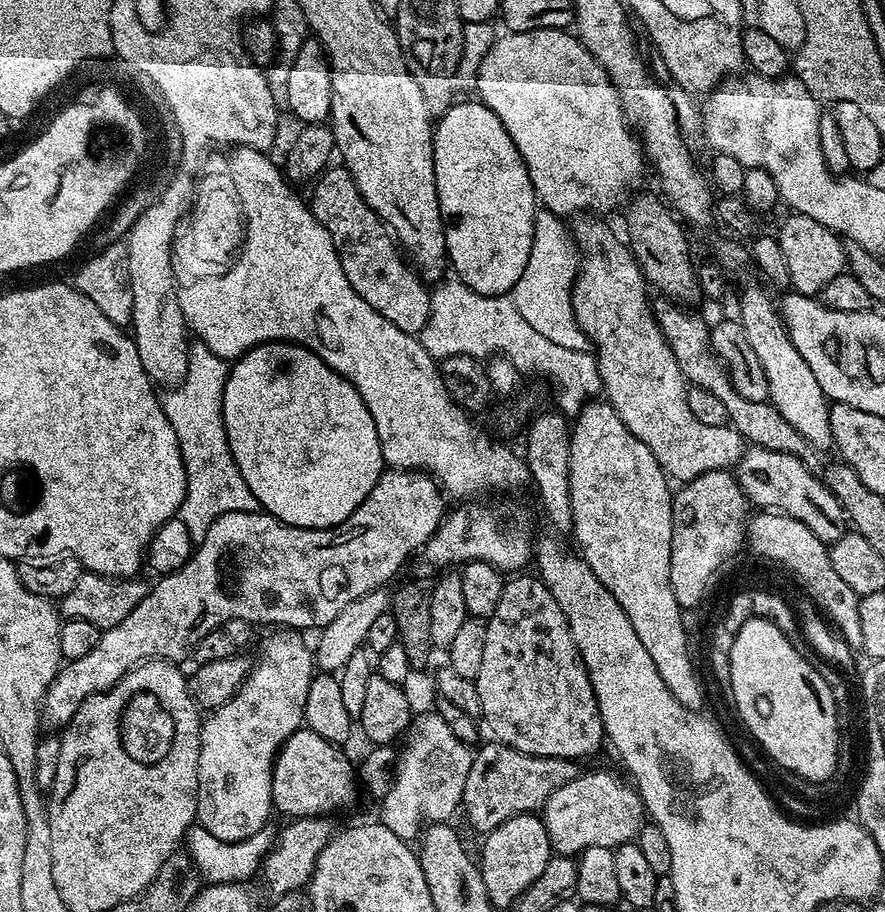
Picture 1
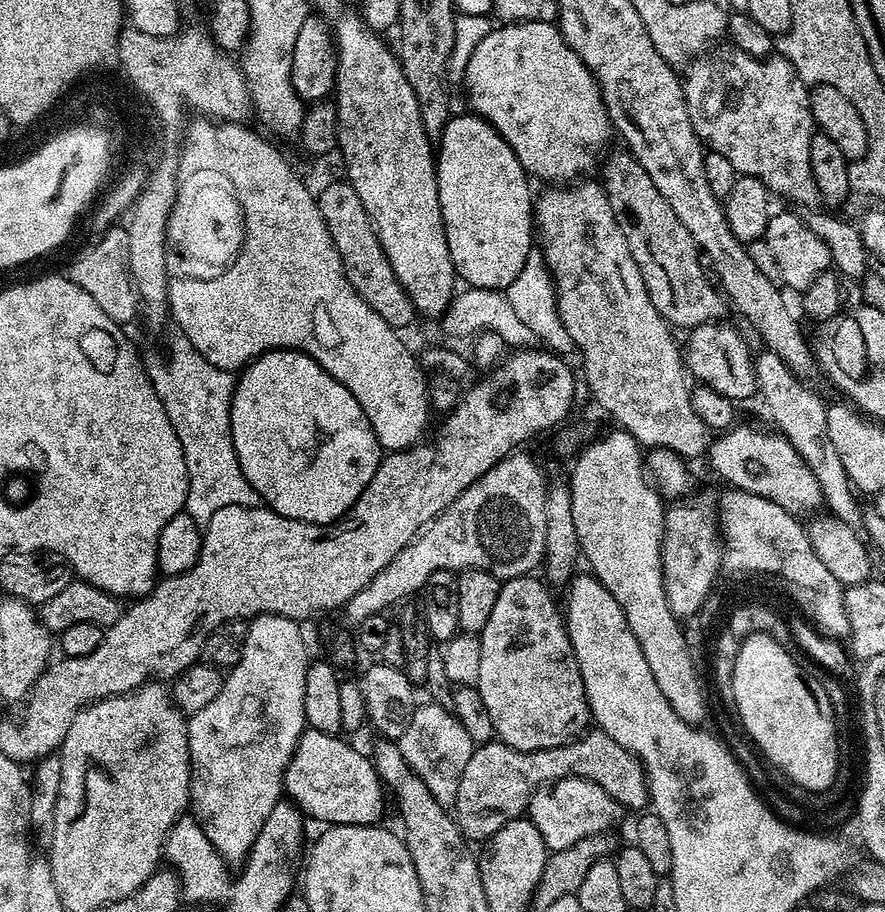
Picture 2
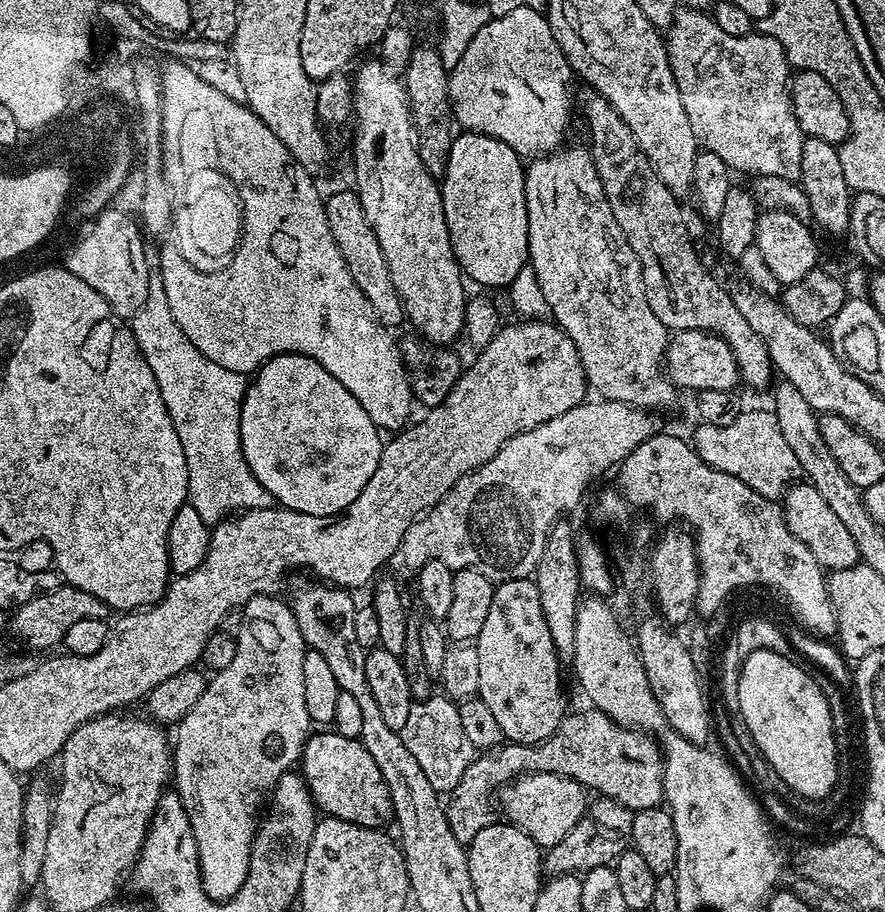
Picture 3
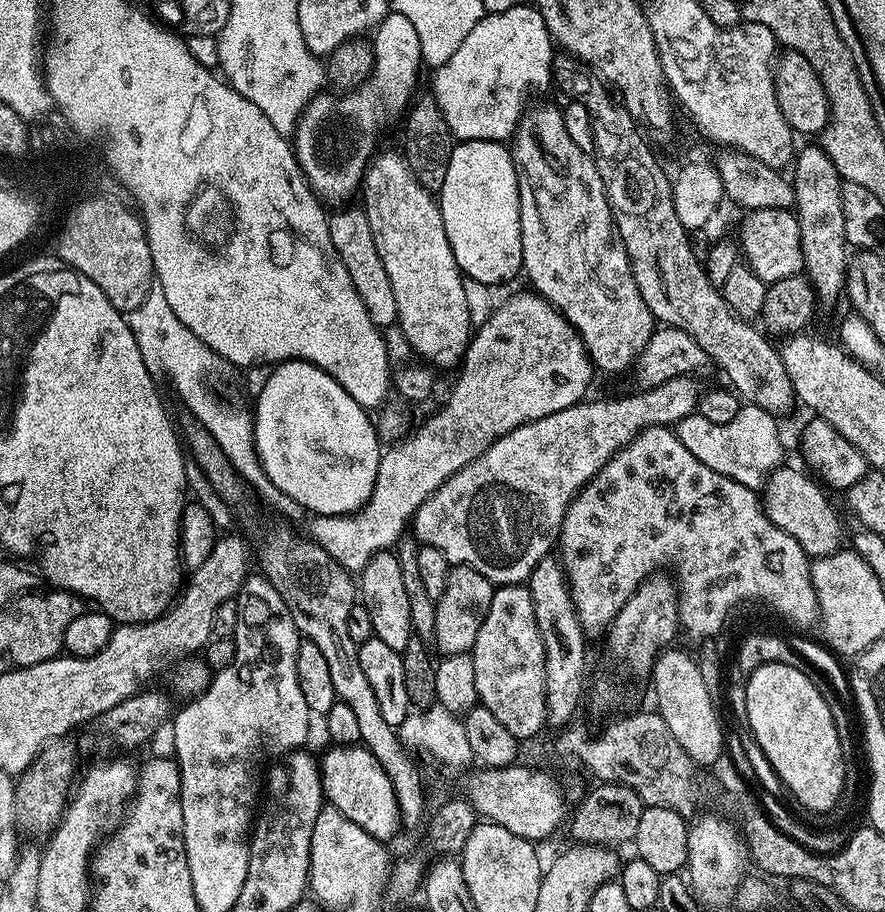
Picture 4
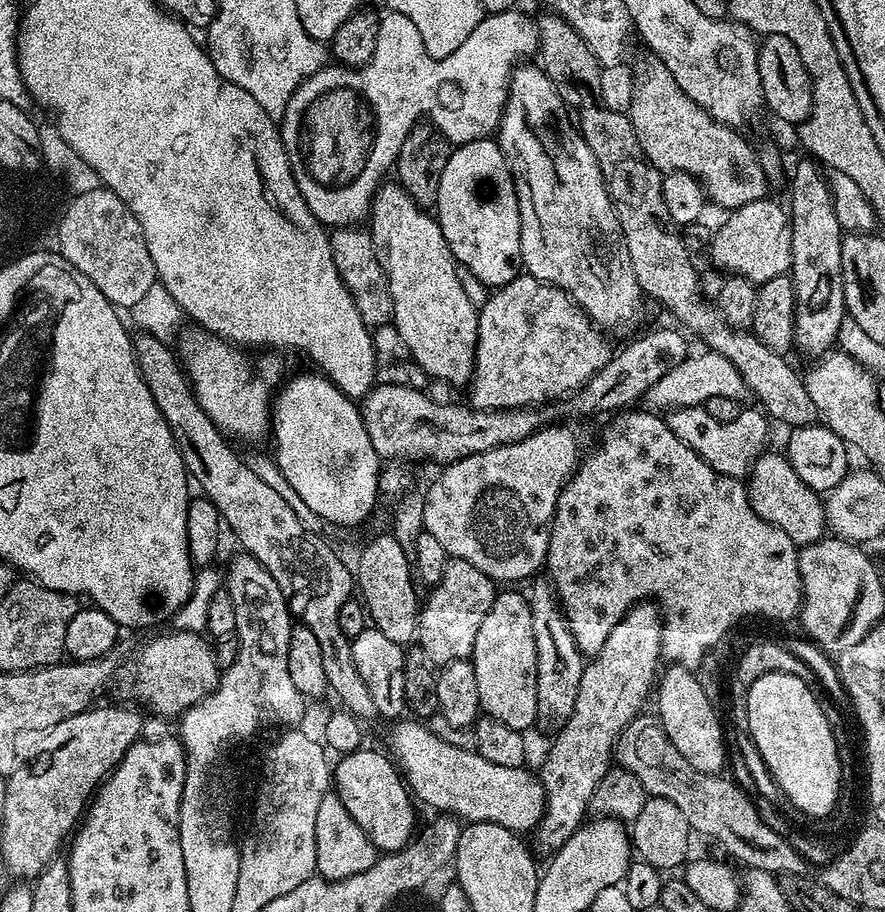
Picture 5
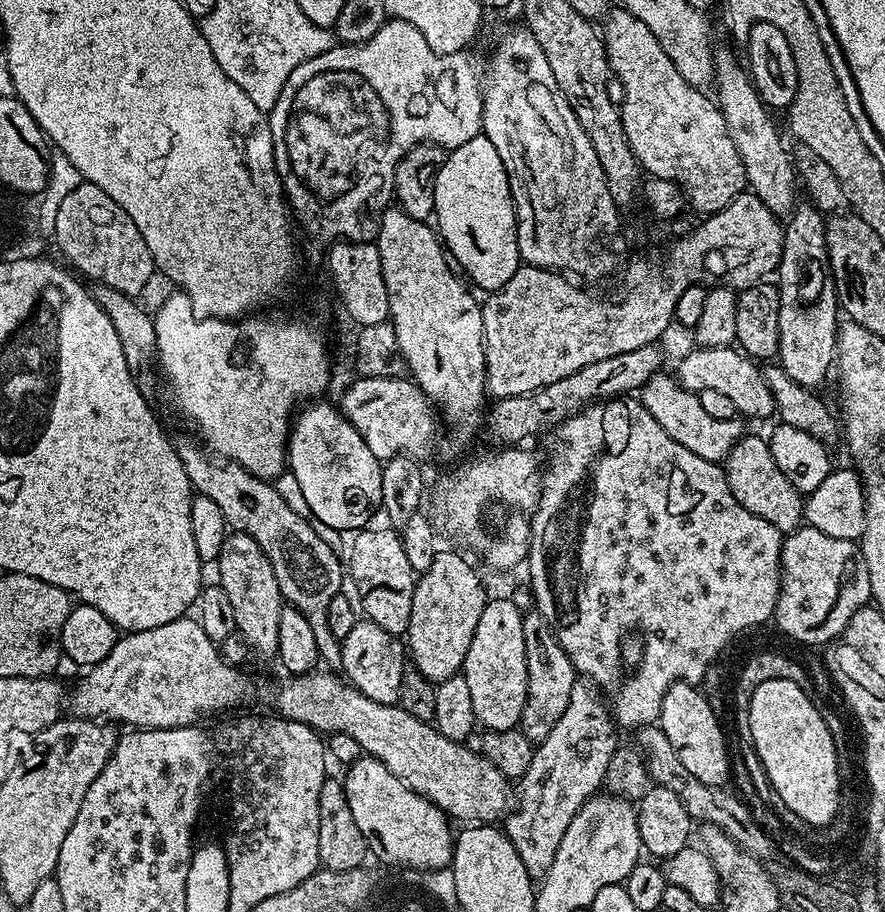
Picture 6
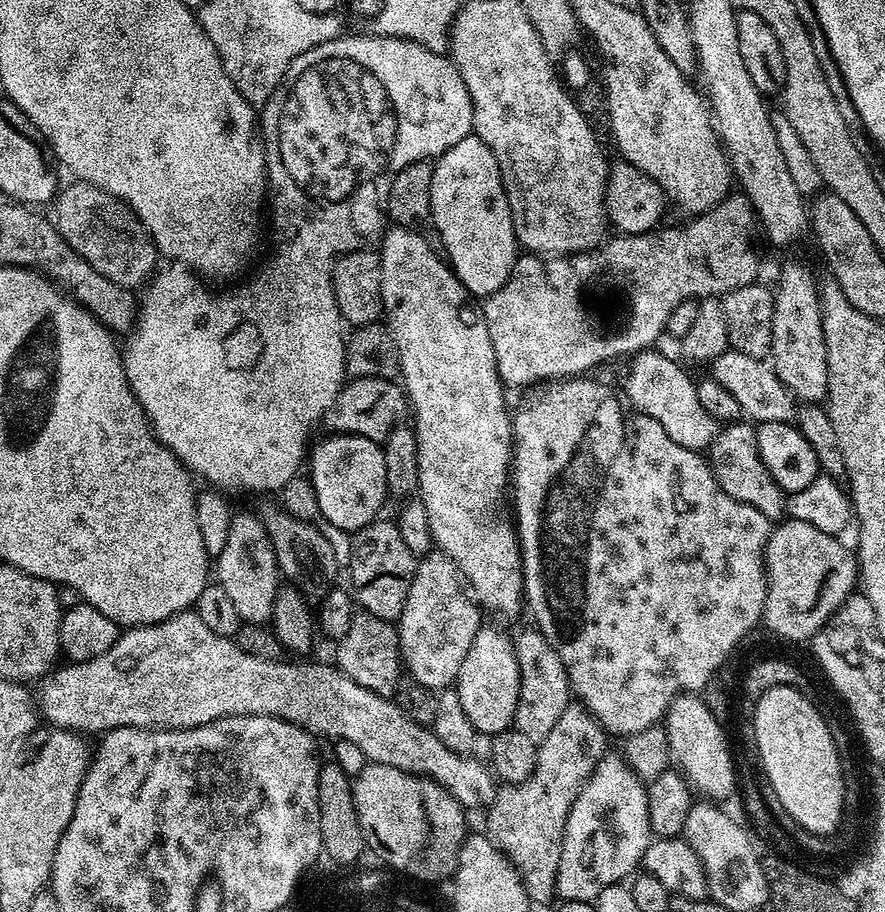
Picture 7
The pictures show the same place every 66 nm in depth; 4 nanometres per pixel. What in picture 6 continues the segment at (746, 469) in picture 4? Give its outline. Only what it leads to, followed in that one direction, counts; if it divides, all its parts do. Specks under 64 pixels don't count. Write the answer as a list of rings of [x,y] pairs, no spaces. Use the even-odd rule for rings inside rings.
[[[661,370],[644,383],[638,392],[639,403],[656,419],[658,426],[662,426],[662,430],[666,430],[670,438],[674,438],[674,442],[682,442],[682,446],[698,454],[698,458],[706,458],[713,462],[727,460],[732,448],[745,435],[746,428],[740,425],[739,419],[719,420],[706,414],[706,410],[702,410],[699,395],[687,392],[675,375],[668,373],[667,376],[666,372]]]

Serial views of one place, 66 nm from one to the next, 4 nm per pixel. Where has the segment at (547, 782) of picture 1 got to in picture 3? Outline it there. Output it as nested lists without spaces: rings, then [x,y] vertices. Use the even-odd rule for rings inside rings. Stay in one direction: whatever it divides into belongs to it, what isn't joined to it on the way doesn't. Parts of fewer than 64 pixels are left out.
[[[585,707],[585,712],[569,711],[560,729],[541,744],[505,743],[477,755],[470,762],[446,800],[450,830],[462,845],[468,845],[480,830],[494,823],[498,808],[494,797],[505,784],[518,776],[533,772],[553,772],[592,788],[601,797],[616,800],[633,813],[661,807],[664,800],[664,762],[662,749],[649,733],[635,728],[623,728],[597,708]]]

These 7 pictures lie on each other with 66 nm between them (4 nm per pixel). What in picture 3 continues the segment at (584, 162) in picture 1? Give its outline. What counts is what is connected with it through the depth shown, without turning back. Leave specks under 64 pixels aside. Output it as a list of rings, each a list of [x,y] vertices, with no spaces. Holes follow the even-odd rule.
[[[519,8],[505,16],[492,17],[474,34],[474,42],[466,46],[466,54],[462,54],[458,66],[450,70],[448,96],[452,99],[455,123],[459,127],[461,124],[461,129],[506,142],[521,158],[539,158],[565,143],[564,123],[572,108],[572,96],[568,93],[572,80],[572,67],[550,30],[547,15],[538,8]]]

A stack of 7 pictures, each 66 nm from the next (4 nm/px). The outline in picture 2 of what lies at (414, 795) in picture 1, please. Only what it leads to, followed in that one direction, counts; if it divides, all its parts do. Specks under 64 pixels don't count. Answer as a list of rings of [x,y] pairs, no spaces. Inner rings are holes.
[[[433,702],[425,703],[417,705],[411,716],[409,729],[398,743],[407,764],[426,782],[427,789],[434,794],[434,798],[448,808],[456,803],[462,770],[470,762],[470,755],[476,745],[452,710]]]

